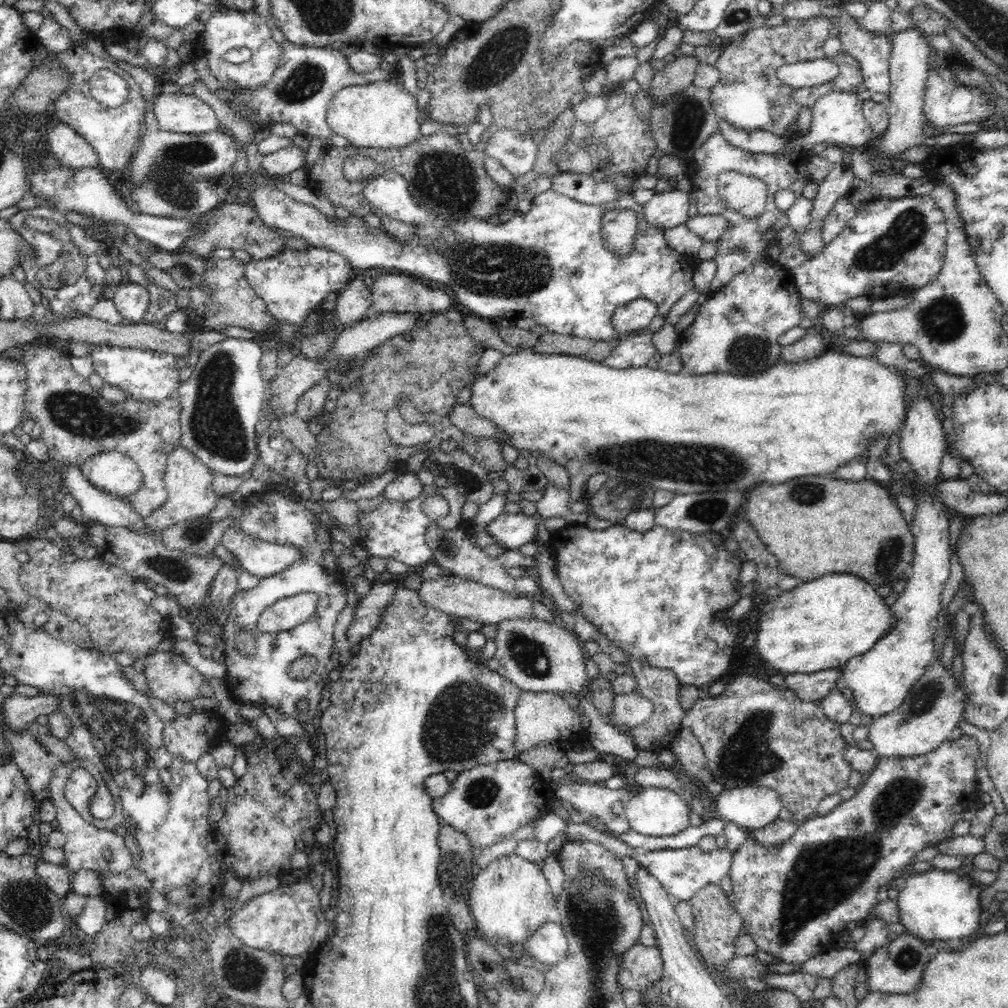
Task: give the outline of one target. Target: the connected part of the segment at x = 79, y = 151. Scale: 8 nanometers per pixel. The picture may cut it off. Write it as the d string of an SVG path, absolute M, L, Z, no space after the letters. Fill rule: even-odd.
M54 118L53 125L42 126L42 130L47 130L44 135L45 143L50 145L50 150L60 162L60 166L68 168L100 168L98 158L92 147L78 132L70 125Z

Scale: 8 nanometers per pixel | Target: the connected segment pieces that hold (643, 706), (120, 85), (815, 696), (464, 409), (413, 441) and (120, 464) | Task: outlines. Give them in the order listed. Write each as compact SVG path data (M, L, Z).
M637 688L632 693L617 694L614 697L611 718L606 721L616 729L618 726L633 729L642 726L652 716L654 708L653 702Z
M108 69L98 70L90 76L92 97L103 107L118 108L128 100L126 81Z
M826 669L820 672L794 672L784 675L786 686L804 701L821 701L836 688L841 669Z
M473 402L456 404L451 411L449 421L454 428L461 430L470 438L492 438L499 434L490 418L482 417L474 410Z
M394 406L387 414L386 432L400 446L409 447L432 440L435 432L430 424L410 425L402 417L401 408Z
M98 452L81 464L82 475L96 488L121 499L135 494L143 484L138 465L121 452Z

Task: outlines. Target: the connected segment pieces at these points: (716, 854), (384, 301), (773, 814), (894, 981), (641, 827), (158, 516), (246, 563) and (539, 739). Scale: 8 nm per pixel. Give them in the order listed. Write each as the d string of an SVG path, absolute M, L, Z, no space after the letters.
M572 824L567 833L570 841L592 841L602 844L616 857L630 857L639 866L645 868L652 877L656 877L668 895L672 896L675 902L690 900L692 896L710 884L721 884L721 880L729 874L733 854L726 848L703 852L694 846L688 849L669 849L644 851L640 848L631 848L614 837L608 837L596 829L588 827L588 824Z
M406 273L381 274L369 289L371 307L369 314L380 313L422 313L429 316L431 313L441 313L454 307L454 297L451 292L424 286L417 278Z
M760 784L724 788L715 803L720 818L749 832L776 821L783 807L779 794L769 785Z
M911 934L898 935L895 940L887 942L866 960L866 986L868 992L886 992L886 993L906 993L911 991L913 986L922 976L923 969L926 968L926 962L932 958L930 945L921 937Z
M646 786L627 800L623 816L635 832L668 837L689 828L691 814L675 790Z
M178 446L168 455L165 473L165 486L168 492L166 502L144 520L153 530L162 531L172 524L188 518L207 517L216 506L219 496L212 490L214 474L212 469L198 459L188 448Z
M234 524L224 530L221 544L237 559L241 569L260 579L274 578L303 555L299 548L291 544L252 538Z
M522 691L513 713L516 717L515 748L518 754L540 744L555 743L566 747L575 734L588 732L582 725L580 713L576 713L563 697L550 691Z

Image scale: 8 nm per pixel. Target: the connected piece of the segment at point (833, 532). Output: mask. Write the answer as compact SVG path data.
M800 476L786 484L762 484L747 491L744 500L746 519L773 554L783 575L796 576L799 582L814 580L826 572L858 572L870 584L891 584L909 573L914 554L914 535L894 497L871 479L838 480L834 477Z

